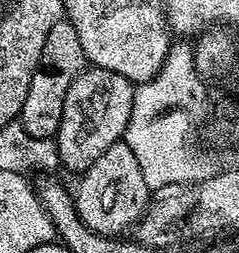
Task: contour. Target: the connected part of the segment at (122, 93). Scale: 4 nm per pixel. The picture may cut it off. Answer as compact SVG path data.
M86 67L84 72L71 82L63 104L63 118L55 137L60 167L69 172L84 174L116 140L124 137L131 118L135 85L132 80L115 70Z

